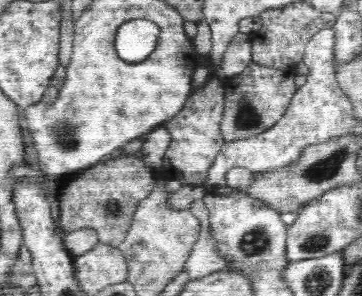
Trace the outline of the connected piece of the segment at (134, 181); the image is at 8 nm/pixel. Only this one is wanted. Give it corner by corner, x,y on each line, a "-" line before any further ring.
147,135
133,139
122,149
128,155
98,163
77,173
59,186
60,228
63,237
74,230
90,228
96,230
100,244
118,248
124,241
139,201
148,198
155,189
157,181
153,179
152,170
144,166
144,159
133,154
142,151

